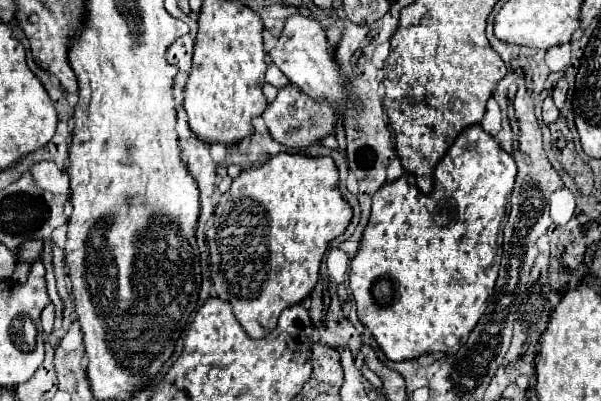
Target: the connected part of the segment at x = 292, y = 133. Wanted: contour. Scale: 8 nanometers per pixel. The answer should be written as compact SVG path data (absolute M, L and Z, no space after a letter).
M287 84L285 88L279 90L277 98L267 106L267 110L263 112L263 120L275 142L279 142L287 148L303 150L303 148L321 144L323 138L333 134L337 116L333 114L333 108L325 100L315 100L315 98L307 96L299 86Z

